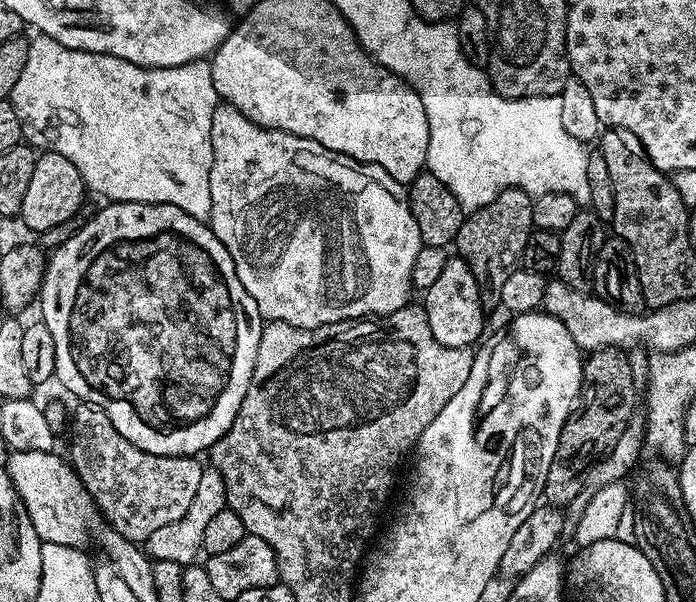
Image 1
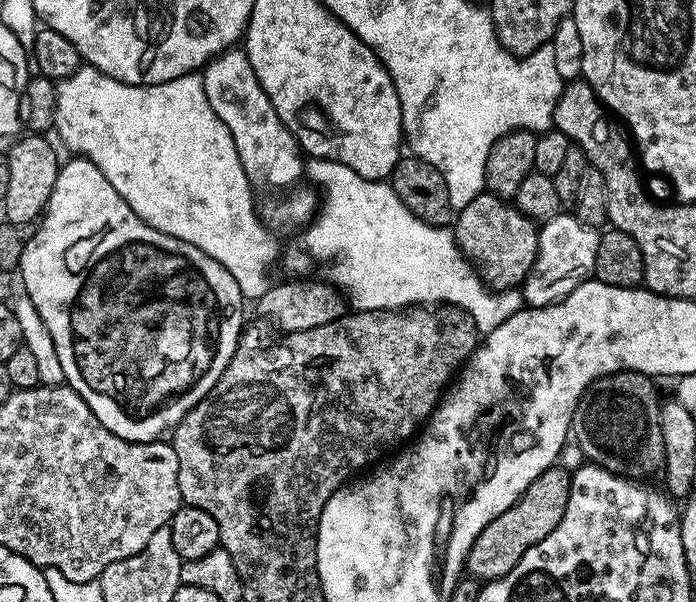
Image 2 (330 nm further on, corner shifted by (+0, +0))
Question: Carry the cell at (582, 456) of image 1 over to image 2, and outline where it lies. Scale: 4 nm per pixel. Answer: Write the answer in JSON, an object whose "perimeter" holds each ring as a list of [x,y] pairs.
{"perimeter":[[[550,467],[541,476],[534,478],[534,482],[530,482],[530,486],[526,486],[524,493],[520,495],[518,502],[514,502],[510,510],[498,514],[498,518],[494,518],[494,522],[490,522],[486,530],[478,534],[478,538],[474,538],[474,546],[470,546],[464,563],[471,579],[487,582],[510,574],[510,570],[518,566],[522,554],[526,554],[530,546],[542,542],[542,538],[546,538],[546,534],[550,534],[550,530],[554,530],[558,522],[562,522],[562,514],[566,514],[566,502],[570,498],[572,478],[569,469],[560,467]]]}

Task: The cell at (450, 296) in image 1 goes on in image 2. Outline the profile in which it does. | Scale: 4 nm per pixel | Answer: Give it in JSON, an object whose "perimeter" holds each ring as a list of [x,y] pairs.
{"perimeter":[[[485,190],[455,213],[454,235],[460,251],[471,260],[472,267],[489,288],[516,290],[523,285],[538,254],[540,228],[537,221],[522,215],[515,203]]]}

